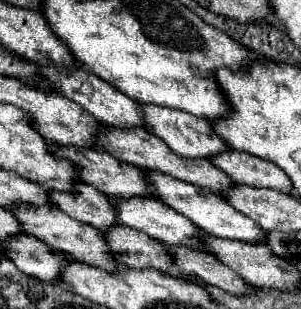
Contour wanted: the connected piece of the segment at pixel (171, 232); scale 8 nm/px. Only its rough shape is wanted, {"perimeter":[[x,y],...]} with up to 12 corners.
{"perimeter":[[149,196],[111,198],[117,222],[167,246],[201,248],[185,216]]}

